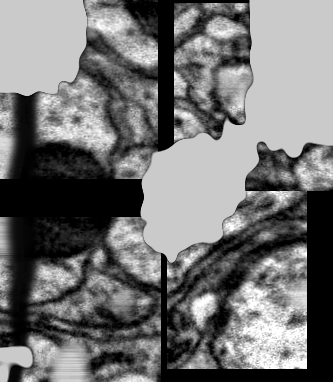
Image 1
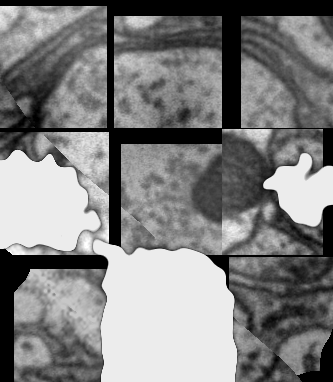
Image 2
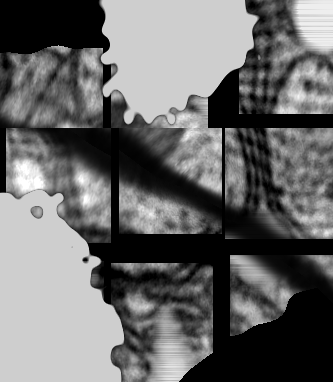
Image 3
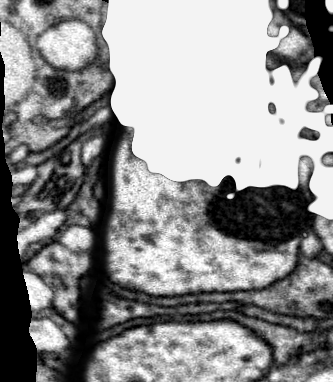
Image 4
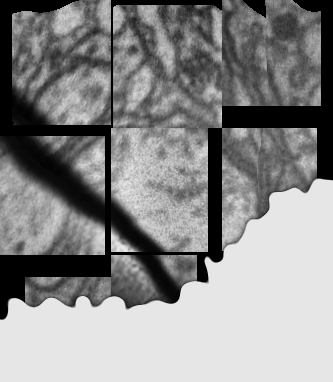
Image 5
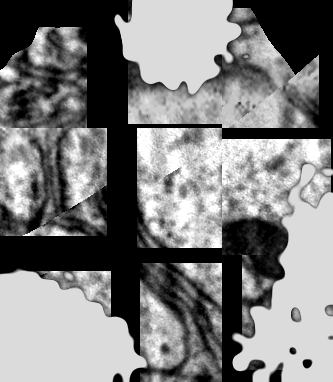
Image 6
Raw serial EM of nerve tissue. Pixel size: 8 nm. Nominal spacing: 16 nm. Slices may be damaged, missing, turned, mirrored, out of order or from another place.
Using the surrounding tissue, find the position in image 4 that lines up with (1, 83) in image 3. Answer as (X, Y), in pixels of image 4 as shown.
(296, 62)

